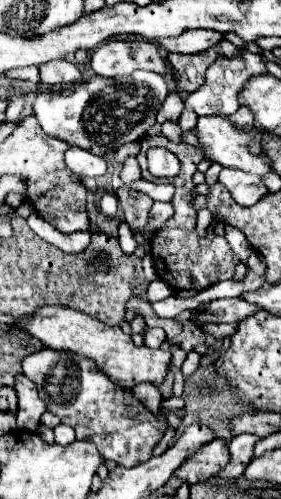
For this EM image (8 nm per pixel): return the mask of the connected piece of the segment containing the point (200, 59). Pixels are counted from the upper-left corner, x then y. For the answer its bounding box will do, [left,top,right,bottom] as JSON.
[168,40,238,92]

